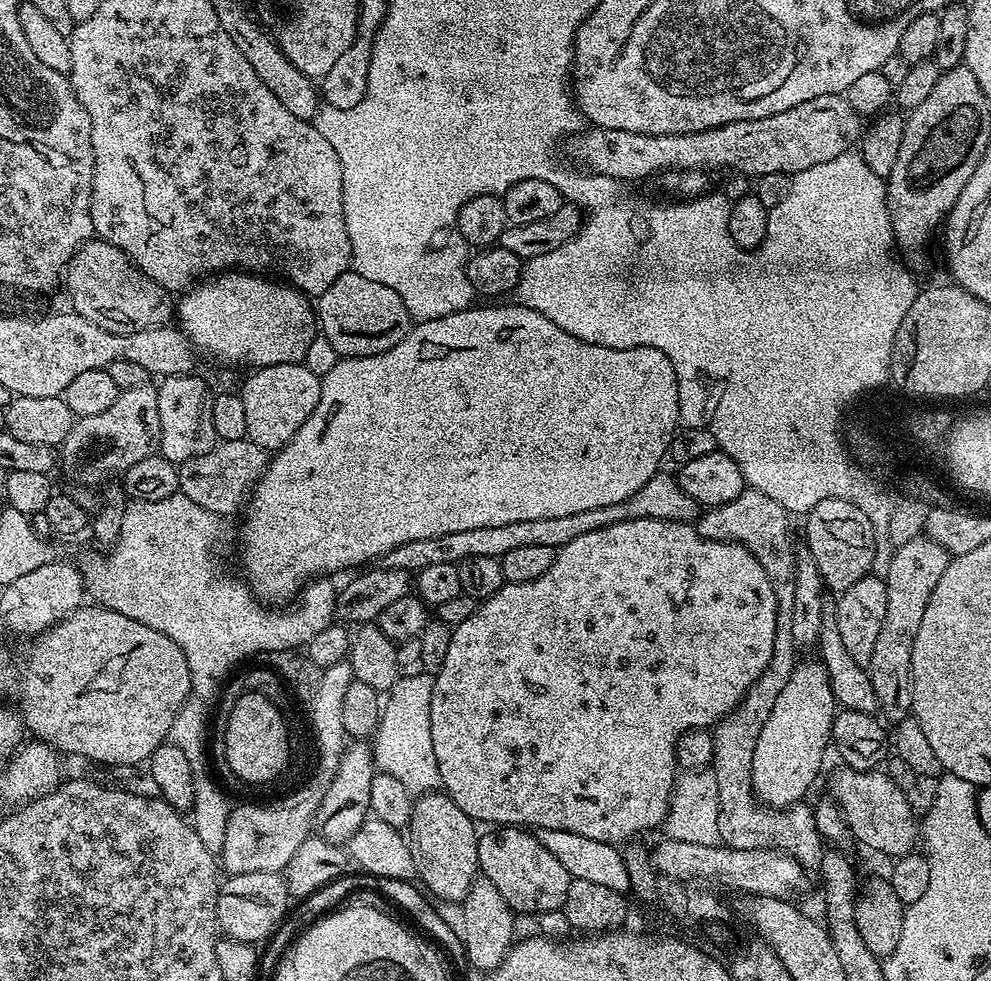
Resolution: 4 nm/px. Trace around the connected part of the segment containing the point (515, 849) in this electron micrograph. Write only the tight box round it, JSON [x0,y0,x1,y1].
[478,826,573,913]

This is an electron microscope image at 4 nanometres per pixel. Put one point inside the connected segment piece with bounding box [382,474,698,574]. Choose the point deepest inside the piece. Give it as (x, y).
(663, 498)

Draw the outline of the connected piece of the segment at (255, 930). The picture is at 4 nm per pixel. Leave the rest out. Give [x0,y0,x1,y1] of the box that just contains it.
[216,872,290,946]

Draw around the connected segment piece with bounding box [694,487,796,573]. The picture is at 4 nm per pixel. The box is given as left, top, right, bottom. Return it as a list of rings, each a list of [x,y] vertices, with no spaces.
[[[745,487],[744,492],[734,498],[734,502],[719,504],[717,508],[703,511],[694,527],[700,536],[711,536],[713,540],[726,540],[748,548],[750,554],[754,554],[754,558],[758,558],[758,562],[762,562],[762,566],[773,573],[787,573],[796,567],[796,548],[794,543],[792,544],[791,536],[792,524],[788,520],[791,520],[790,513],[778,502],[774,502],[774,498]]]

